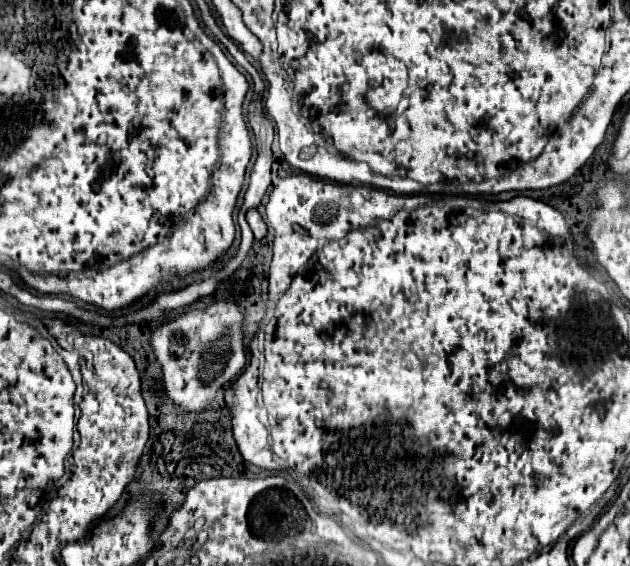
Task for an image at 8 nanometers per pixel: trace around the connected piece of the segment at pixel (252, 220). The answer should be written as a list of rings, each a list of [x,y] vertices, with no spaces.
[[[251,208],[247,212],[247,222],[249,222],[249,226],[251,226],[251,230],[253,230],[253,234],[255,234],[257,240],[261,240],[267,234],[267,226],[265,226],[261,214],[257,212],[257,208]]]

